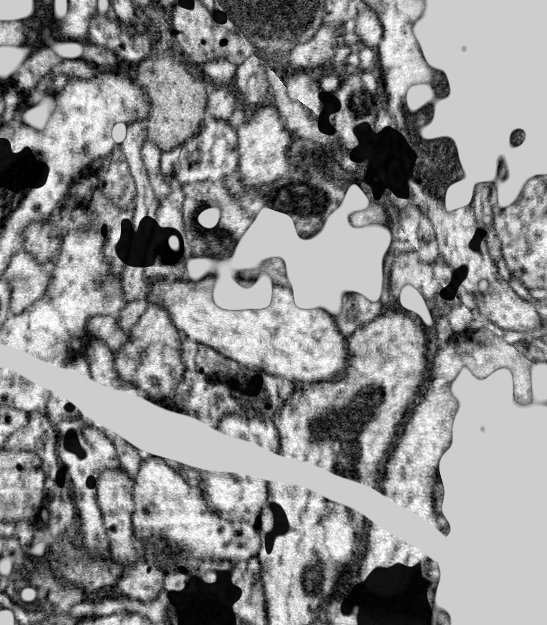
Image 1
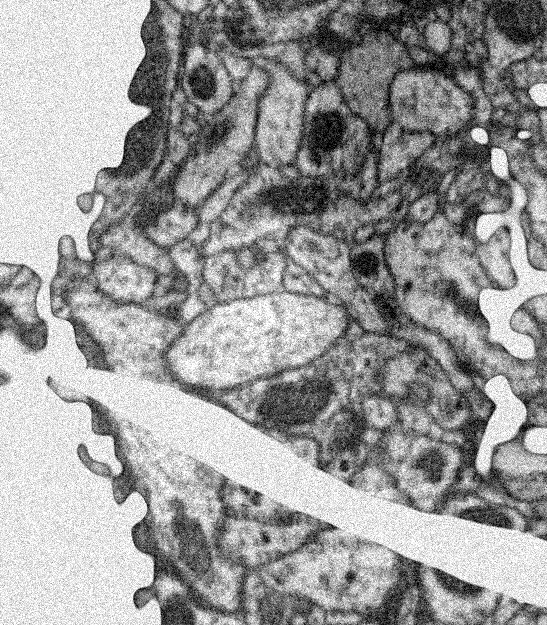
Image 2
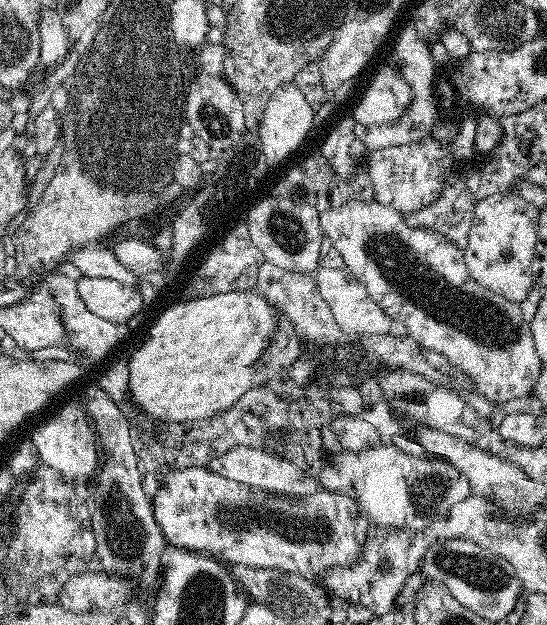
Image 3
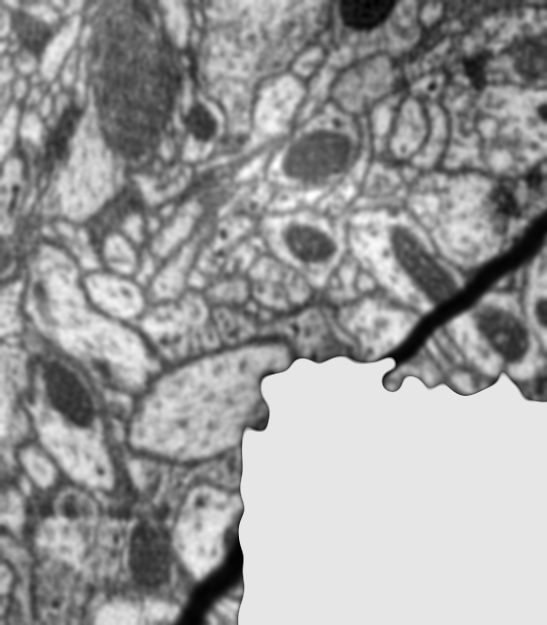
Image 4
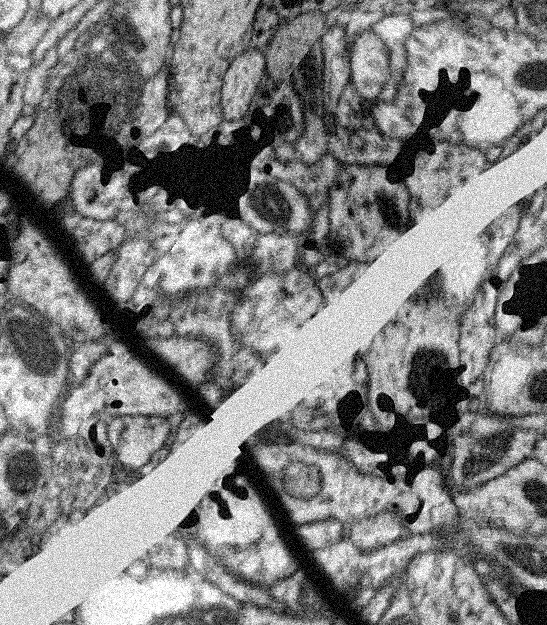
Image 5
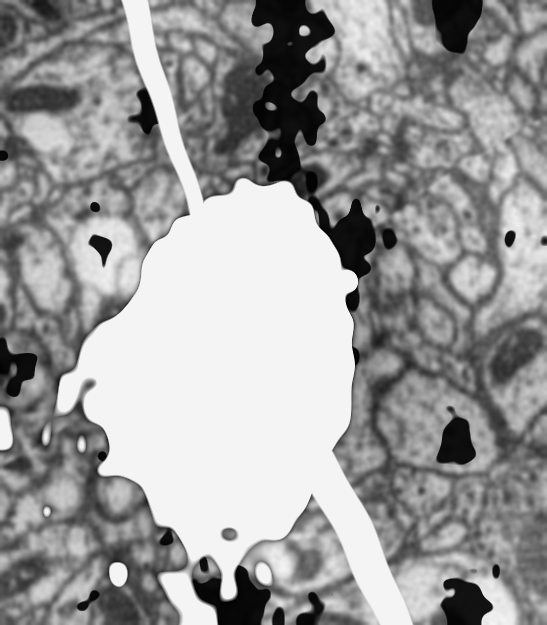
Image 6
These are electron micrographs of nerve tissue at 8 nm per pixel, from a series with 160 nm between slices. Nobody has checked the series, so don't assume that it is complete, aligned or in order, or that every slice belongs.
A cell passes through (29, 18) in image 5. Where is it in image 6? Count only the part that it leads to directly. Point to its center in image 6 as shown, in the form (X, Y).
(531, 15)

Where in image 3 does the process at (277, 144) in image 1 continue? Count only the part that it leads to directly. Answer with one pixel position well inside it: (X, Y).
(288, 118)

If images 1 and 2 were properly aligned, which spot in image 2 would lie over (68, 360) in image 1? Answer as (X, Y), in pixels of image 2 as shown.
(472, 371)

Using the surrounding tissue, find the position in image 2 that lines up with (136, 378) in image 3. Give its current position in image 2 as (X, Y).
(151, 367)

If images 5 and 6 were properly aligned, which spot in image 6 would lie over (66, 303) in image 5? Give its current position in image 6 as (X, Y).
(482, 326)

